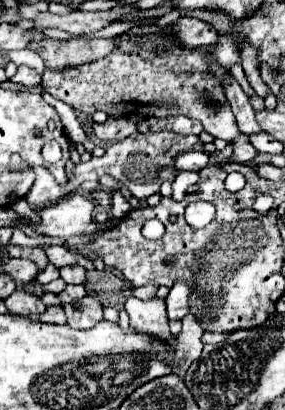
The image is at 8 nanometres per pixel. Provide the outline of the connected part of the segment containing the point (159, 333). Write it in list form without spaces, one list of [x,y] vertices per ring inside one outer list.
[[[131,296],[125,302],[125,310],[129,312],[131,328],[153,334],[155,338],[165,340],[165,342],[173,342],[173,336],[171,336],[169,324],[167,324],[169,320],[167,320],[167,312],[165,312],[165,302],[161,298],[153,296],[149,300],[139,300],[139,298]]]

